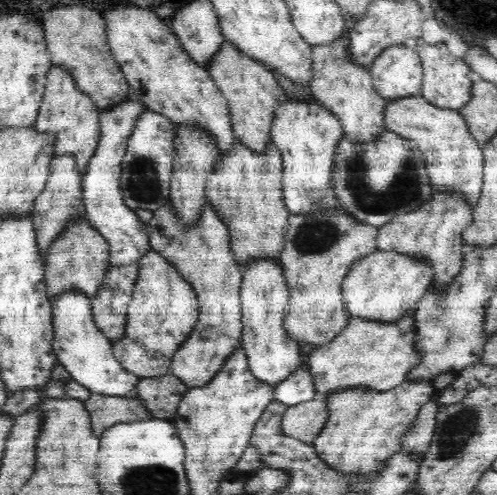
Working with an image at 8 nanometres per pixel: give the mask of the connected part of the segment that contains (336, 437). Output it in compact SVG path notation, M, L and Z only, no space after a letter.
M428 380L404 381L385 391L366 386L332 391L325 398L326 424L313 442L318 457L340 473L373 477L381 469L382 462L400 452L411 423L435 392L433 382Z

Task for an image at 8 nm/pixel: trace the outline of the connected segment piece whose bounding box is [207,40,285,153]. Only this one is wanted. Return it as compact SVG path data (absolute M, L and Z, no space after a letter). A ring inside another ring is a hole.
M224 40L208 63L210 76L227 100L229 117L237 140L250 146L256 153L261 153L270 142L269 134L275 110L278 108L277 102L285 97L282 87L264 63L242 53L234 42Z

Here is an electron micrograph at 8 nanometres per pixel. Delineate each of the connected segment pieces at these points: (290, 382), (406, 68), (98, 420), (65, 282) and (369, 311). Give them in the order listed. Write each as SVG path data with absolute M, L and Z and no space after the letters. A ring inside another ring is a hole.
M303 343L298 350L299 367L274 388L273 400L282 401L286 406L306 402L318 397L314 389L314 375L310 370L310 354L317 350L314 343Z
M398 43L384 49L368 69L374 89L386 100L421 94L421 58L408 43Z
M94 391L84 403L90 413L94 435L99 438L109 426L114 426L117 422L152 418L152 413L146 409L146 403L138 395L105 395Z
M76 217L74 221L70 221L54 238L44 260L46 293L49 294L51 305L54 306L55 298L58 298L58 294L64 290L82 290L92 301L110 267L108 256L110 256L109 242L85 217Z
M376 250L359 258L341 284L347 314L350 319L364 318L385 323L413 315L432 278L433 266L428 259L400 251Z

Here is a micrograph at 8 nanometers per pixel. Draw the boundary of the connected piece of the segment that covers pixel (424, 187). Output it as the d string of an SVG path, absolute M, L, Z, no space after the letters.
M382 130L378 138L370 142L350 141L350 137L344 135L335 148L333 167L330 170L330 189L337 202L362 222L381 227L394 217L408 214L430 198L432 188L418 145L394 131Z

